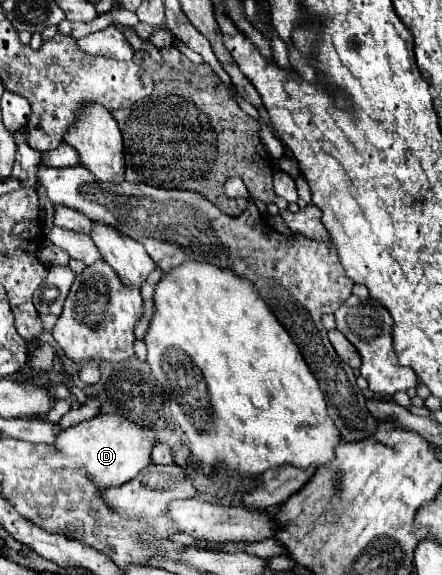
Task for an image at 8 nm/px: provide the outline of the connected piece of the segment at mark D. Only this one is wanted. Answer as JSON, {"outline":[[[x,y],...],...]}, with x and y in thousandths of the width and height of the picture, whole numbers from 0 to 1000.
{"outline":[[[217,722],[213,729],[145,746],[122,767],[122,777],[136,788],[149,788],[158,795],[181,795],[195,830],[222,850],[267,847],[303,833],[330,809],[339,809],[344,774],[348,774],[348,753],[339,746],[312,743],[267,722]]]}

